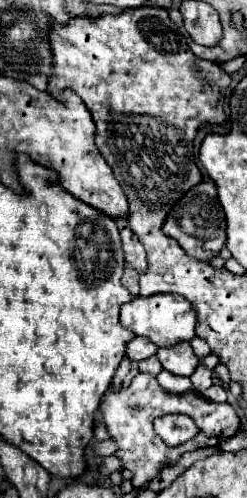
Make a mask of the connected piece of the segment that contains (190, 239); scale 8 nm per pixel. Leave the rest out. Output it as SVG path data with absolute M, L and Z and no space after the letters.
M201 181L199 185L189 189L189 193L185 193L167 215L163 223L163 233L177 239L177 243L189 257L195 257L199 261L209 261L211 257L215 257L225 245L225 215L217 199L215 183Z

